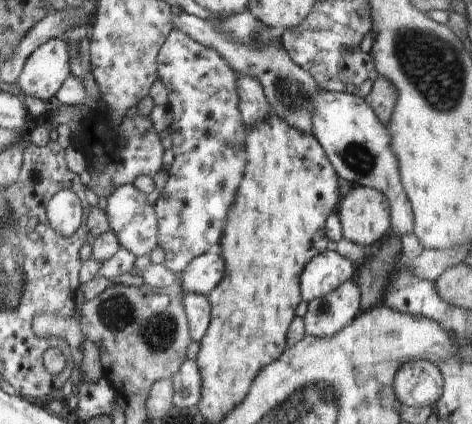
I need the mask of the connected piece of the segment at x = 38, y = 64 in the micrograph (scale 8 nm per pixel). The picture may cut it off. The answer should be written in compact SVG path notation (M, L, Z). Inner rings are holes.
M63 38L40 44L25 61L17 84L24 94L39 100L51 100L70 75L71 47Z

